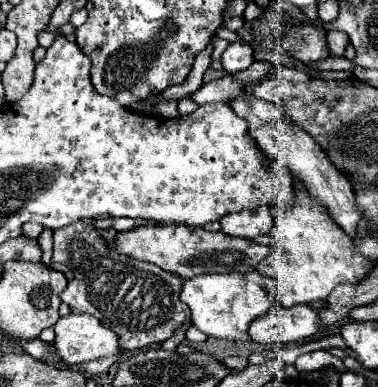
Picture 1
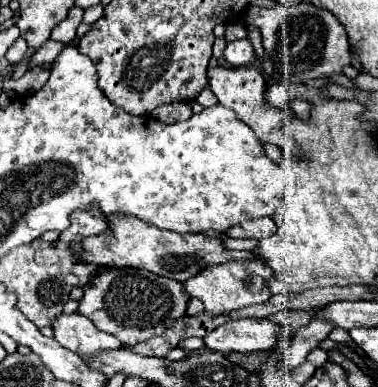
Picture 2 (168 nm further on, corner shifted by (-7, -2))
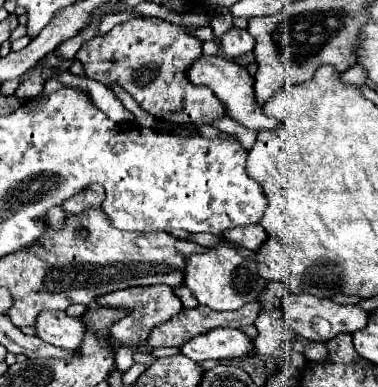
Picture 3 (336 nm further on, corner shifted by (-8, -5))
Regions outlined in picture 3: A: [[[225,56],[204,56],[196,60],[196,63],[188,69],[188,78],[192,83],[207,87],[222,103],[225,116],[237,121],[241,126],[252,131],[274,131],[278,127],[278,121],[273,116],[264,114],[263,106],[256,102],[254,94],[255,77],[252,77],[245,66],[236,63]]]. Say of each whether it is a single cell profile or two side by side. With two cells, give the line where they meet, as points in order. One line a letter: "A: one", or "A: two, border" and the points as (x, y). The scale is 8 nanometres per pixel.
A: one

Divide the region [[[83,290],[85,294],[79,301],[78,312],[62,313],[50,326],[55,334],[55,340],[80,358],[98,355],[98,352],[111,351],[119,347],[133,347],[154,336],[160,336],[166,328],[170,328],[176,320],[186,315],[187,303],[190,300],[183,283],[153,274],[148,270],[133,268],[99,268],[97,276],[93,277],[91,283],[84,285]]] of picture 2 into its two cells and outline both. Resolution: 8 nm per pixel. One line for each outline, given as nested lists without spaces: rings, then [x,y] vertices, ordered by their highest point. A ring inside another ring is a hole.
[[[99,268],[97,276],[84,285],[83,290],[85,294],[79,301],[78,312],[91,319],[97,329],[118,338],[126,348],[163,334],[186,315],[190,300],[183,283],[133,268]]]
[[[80,312],[62,313],[50,327],[55,334],[55,340],[63,348],[75,352],[80,358],[122,347],[118,338],[97,329],[93,321],[87,316],[82,316]]]

